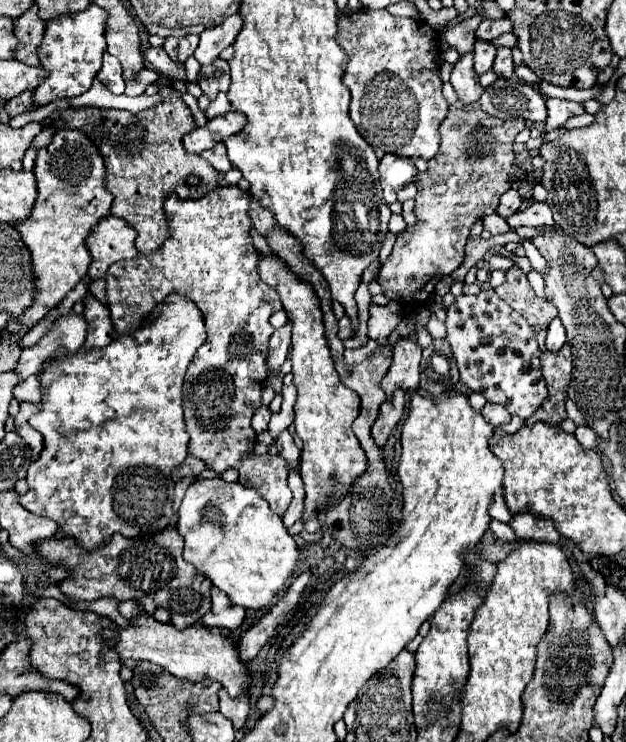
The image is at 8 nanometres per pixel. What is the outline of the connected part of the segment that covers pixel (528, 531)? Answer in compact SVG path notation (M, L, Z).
M517 513L517 515L513 515L509 525L515 531L517 539L521 539L521 541L553 543L553 545L557 545L561 541L561 535L555 531L555 527L549 519L541 519L541 517L527 515L527 513Z

